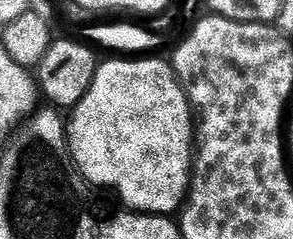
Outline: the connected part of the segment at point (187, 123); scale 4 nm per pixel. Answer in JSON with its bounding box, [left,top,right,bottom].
[66,59,194,215]

